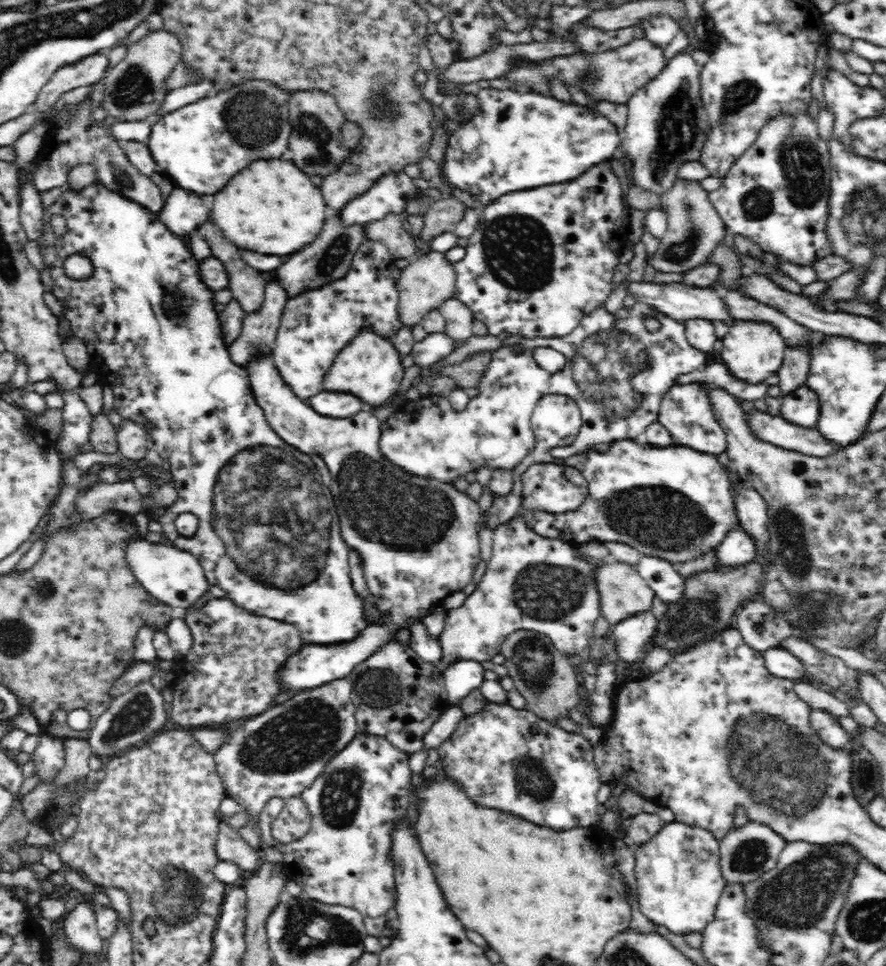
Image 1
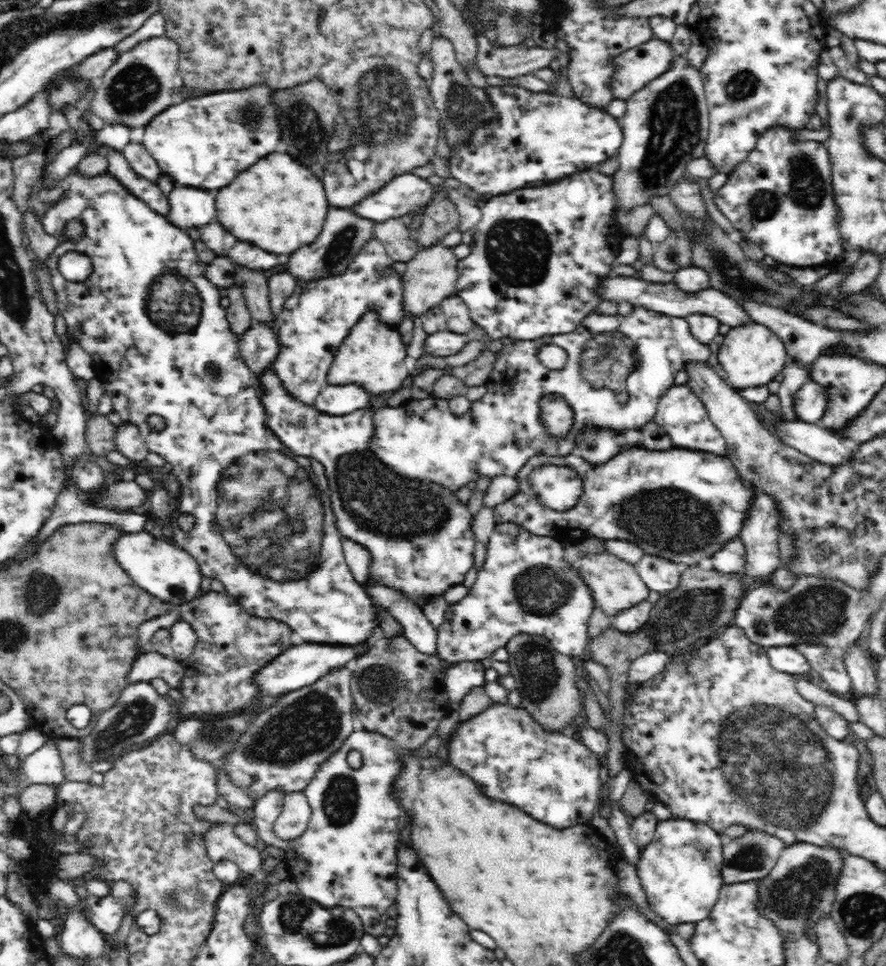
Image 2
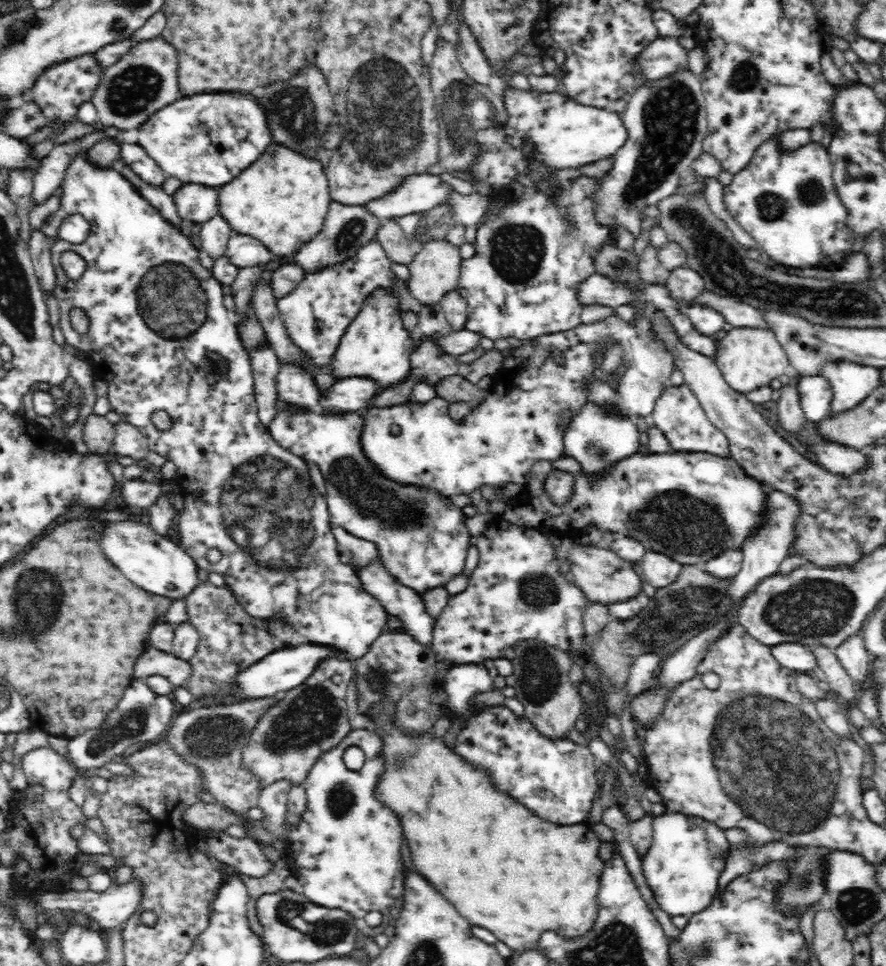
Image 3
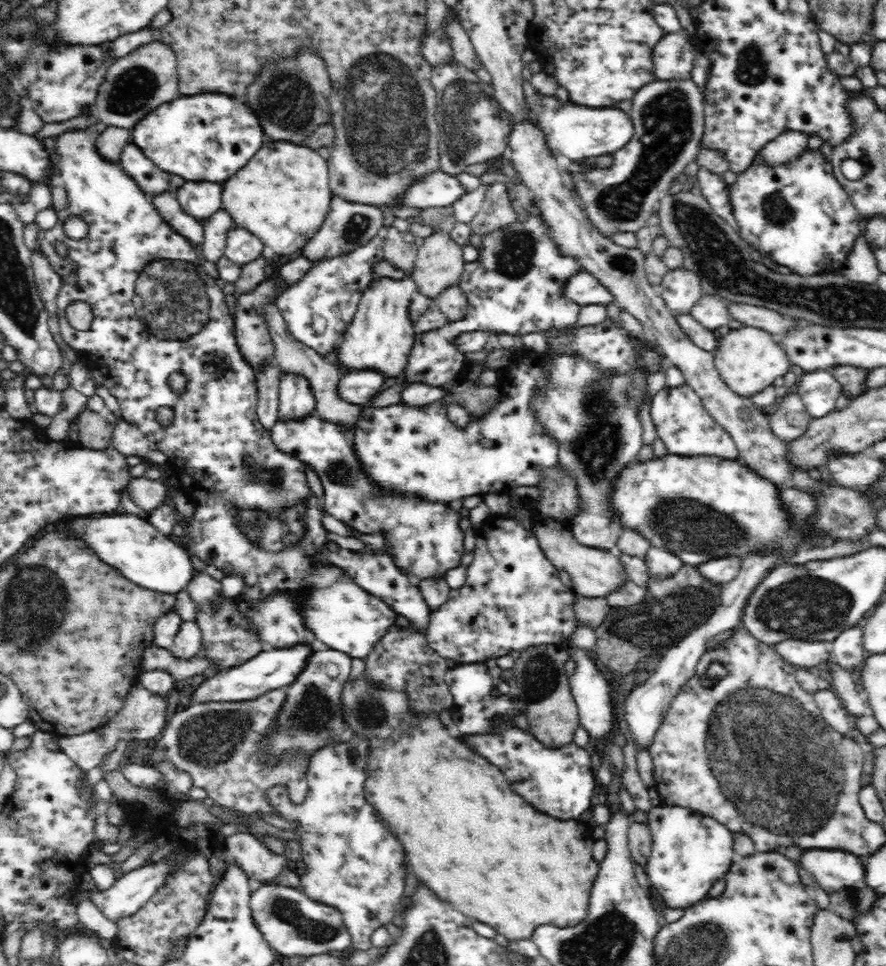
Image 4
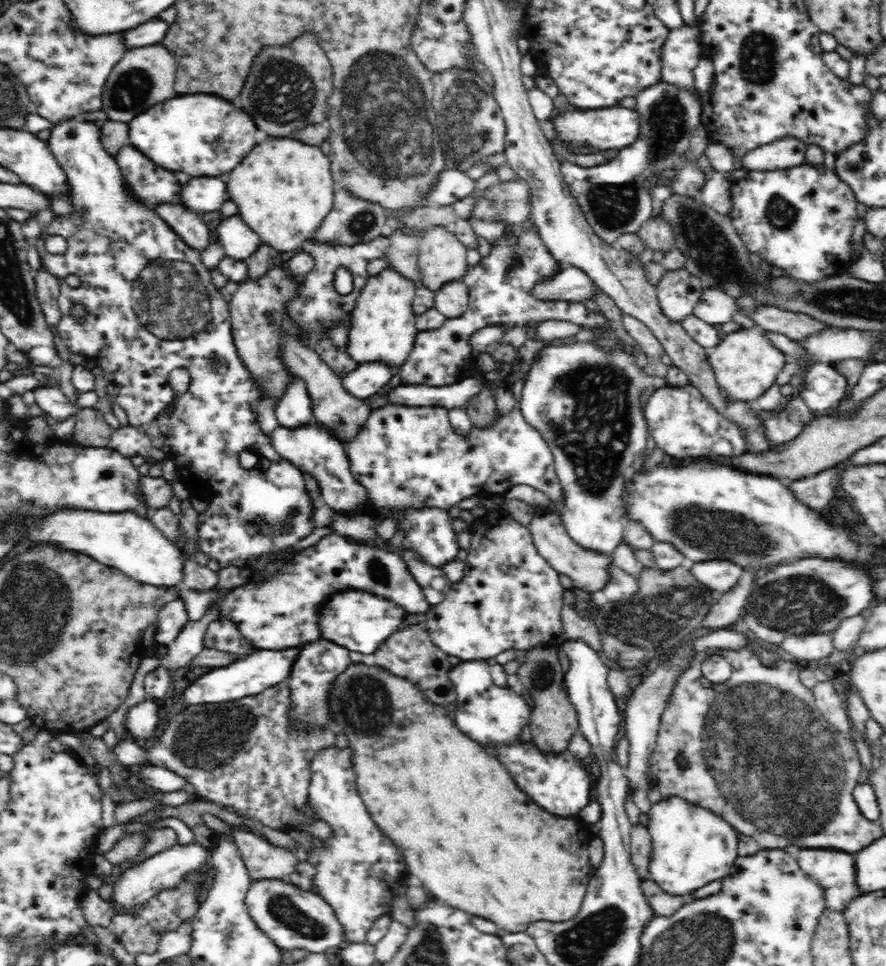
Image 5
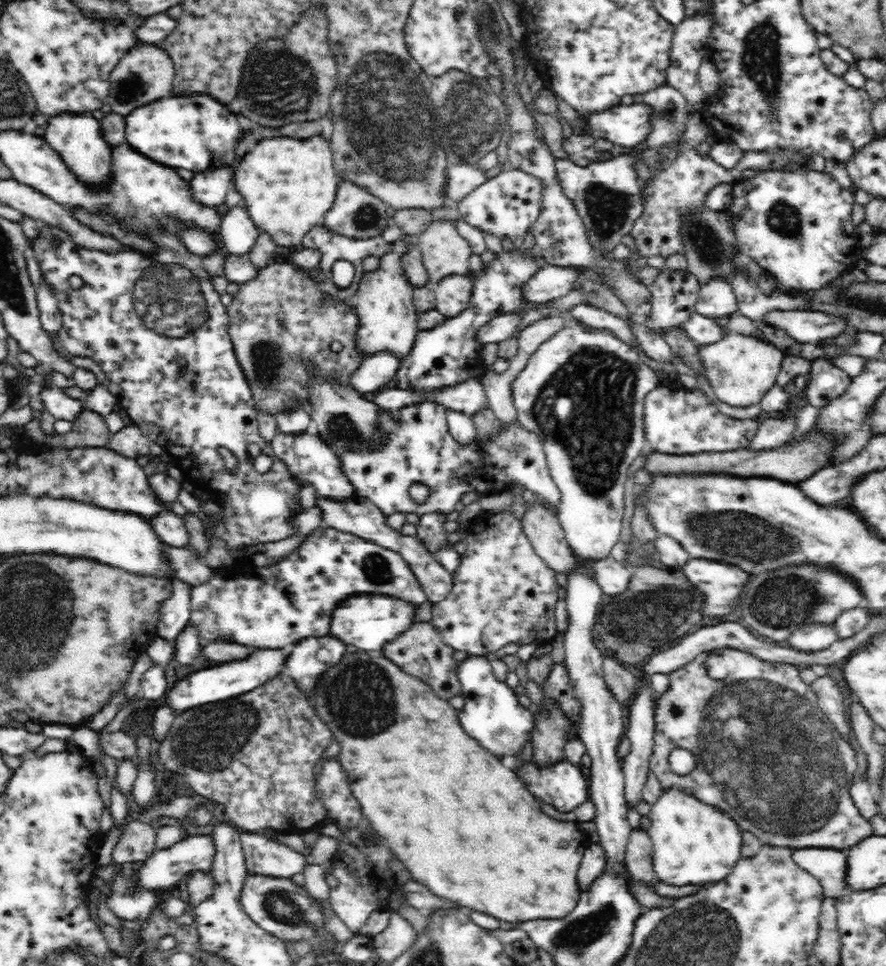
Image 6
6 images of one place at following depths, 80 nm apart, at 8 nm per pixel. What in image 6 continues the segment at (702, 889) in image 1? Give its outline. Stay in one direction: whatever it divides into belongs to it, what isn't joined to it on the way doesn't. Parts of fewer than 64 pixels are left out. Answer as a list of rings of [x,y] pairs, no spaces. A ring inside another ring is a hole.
[[[668,788],[668,792],[664,792],[658,801],[651,805],[649,815],[652,825],[648,828],[647,834],[653,844],[652,869],[656,873],[656,880],[673,888],[684,888],[684,886],[705,886],[707,883],[725,879],[740,860],[743,842],[742,832],[730,818],[717,807],[707,806],[704,802],[698,801],[698,798],[683,788]]]

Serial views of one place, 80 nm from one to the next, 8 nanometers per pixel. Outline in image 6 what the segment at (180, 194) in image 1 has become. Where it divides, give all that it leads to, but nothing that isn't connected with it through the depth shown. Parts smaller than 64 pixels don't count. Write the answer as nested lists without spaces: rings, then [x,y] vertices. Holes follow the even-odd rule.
[[[228,164],[226,167],[196,173],[188,182],[193,197],[202,206],[222,209],[226,195],[233,186],[233,170],[232,164]]]

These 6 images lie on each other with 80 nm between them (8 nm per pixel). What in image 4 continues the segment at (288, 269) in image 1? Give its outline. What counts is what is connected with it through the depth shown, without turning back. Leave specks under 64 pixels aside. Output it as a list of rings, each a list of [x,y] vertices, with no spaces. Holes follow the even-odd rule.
[[[333,195],[329,208],[330,214],[326,215],[326,220],[322,228],[303,246],[300,256],[306,257],[312,266],[319,259],[326,259],[331,256],[341,256],[355,248],[367,243],[374,238],[380,228],[382,228],[383,211],[374,205],[365,205],[362,203],[353,203],[343,199],[339,195]]]

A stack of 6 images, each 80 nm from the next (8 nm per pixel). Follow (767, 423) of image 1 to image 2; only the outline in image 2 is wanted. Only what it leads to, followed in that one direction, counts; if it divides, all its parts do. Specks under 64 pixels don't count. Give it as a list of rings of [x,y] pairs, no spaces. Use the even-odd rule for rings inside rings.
[[[772,420],[768,429],[783,443],[789,444],[802,454],[827,465],[844,465],[853,458],[858,444],[849,438],[834,435],[819,424],[798,420]]]

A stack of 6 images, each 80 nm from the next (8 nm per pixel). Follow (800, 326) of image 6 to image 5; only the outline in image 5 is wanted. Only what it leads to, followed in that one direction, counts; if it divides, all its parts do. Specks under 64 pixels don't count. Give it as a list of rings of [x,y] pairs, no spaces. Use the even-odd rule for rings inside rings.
[[[760,306],[746,316],[766,332],[783,334],[792,341],[812,337],[828,327],[806,314],[786,312],[774,306]]]

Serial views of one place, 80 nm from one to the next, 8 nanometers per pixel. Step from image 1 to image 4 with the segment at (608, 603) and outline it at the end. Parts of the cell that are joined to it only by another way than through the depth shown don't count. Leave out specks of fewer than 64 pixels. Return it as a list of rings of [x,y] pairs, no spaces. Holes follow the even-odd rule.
[[[546,519],[536,522],[532,530],[543,550],[543,554],[556,569],[566,570],[571,578],[572,589],[578,595],[588,598],[606,598],[614,591],[619,591],[628,581],[628,572],[620,561],[620,555],[615,550],[592,548],[580,544],[570,530],[556,519]]]

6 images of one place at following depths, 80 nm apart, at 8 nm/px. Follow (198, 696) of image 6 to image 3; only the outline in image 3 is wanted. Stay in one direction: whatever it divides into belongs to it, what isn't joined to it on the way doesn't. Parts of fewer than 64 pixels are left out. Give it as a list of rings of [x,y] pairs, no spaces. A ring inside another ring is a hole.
[[[312,643],[301,644],[295,647],[278,648],[278,650],[272,651],[270,654],[267,654],[265,657],[262,657],[257,663],[250,665],[246,670],[242,670],[242,672],[238,674],[238,676],[235,678],[235,682],[237,682],[238,694],[228,694],[228,695],[237,695],[238,698],[240,698],[241,700],[251,700],[251,699],[257,699],[257,698],[264,698],[266,695],[273,695],[276,693],[285,693],[286,691],[292,690],[294,687],[297,687],[298,685],[302,685],[302,682],[304,682],[306,678],[308,678],[310,674],[314,672],[315,668],[320,663],[332,657],[340,657],[340,654],[342,654],[342,651],[340,650],[337,650],[331,647],[326,648],[326,646],[318,646],[318,644],[312,644]]]

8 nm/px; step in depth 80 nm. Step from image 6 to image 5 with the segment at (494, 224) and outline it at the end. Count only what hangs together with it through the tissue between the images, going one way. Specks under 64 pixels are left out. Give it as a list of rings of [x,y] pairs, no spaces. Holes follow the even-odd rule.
[[[524,180],[504,182],[503,184],[491,186],[486,189],[481,196],[481,199],[477,202],[474,210],[471,212],[471,216],[476,218],[482,218],[482,220],[488,220],[494,218],[500,220],[500,222],[506,222],[509,228],[520,225],[520,222],[524,222],[528,216],[530,216],[530,205],[528,200],[531,199],[530,189],[528,183]]]

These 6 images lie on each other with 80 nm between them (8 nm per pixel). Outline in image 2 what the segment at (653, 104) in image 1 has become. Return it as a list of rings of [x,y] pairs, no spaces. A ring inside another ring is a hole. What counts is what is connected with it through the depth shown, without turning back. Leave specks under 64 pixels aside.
[[[683,55],[670,64],[664,75],[625,101],[626,114],[619,120],[625,140],[617,152],[619,170],[612,178],[616,212],[665,196],[678,178],[688,177],[684,168],[688,162],[704,158],[709,135],[709,110],[700,71]]]

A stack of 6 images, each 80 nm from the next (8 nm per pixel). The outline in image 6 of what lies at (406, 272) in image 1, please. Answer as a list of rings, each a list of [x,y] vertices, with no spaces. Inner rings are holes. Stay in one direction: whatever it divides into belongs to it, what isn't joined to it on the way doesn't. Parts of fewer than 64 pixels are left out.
[[[437,217],[425,231],[416,236],[416,241],[422,253],[422,263],[424,263],[430,284],[440,284],[442,279],[448,278],[448,276],[470,274],[468,260],[470,260],[473,250],[468,241],[464,240],[456,231],[453,219]]]

